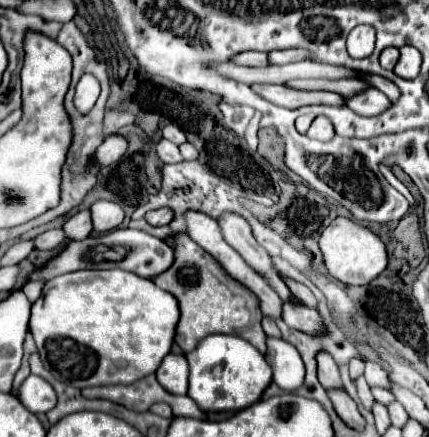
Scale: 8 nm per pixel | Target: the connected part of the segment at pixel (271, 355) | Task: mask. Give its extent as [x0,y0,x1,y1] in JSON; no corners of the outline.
[265,337,305,391]

